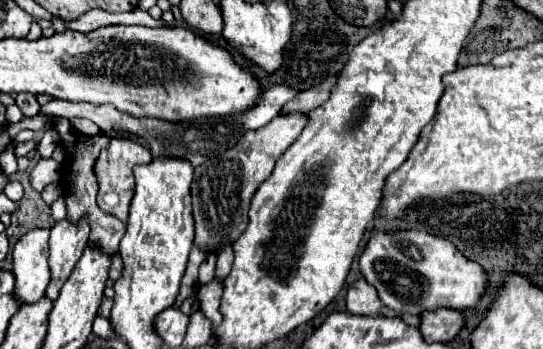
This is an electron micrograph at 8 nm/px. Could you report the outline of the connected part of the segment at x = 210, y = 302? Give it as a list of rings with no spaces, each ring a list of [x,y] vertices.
[[[210,281],[208,285],[200,287],[198,293],[200,293],[200,311],[214,323],[214,327],[218,327],[218,323],[222,321],[222,315],[218,311],[220,295],[222,295],[222,283]]]

